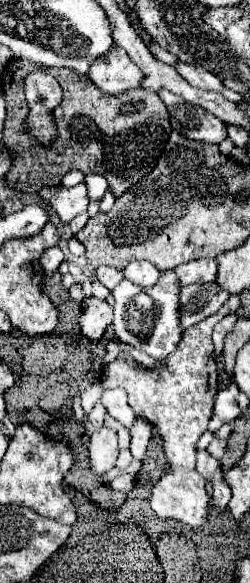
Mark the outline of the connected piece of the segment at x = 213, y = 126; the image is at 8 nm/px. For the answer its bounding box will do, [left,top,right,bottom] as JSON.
[158,89,228,143]

